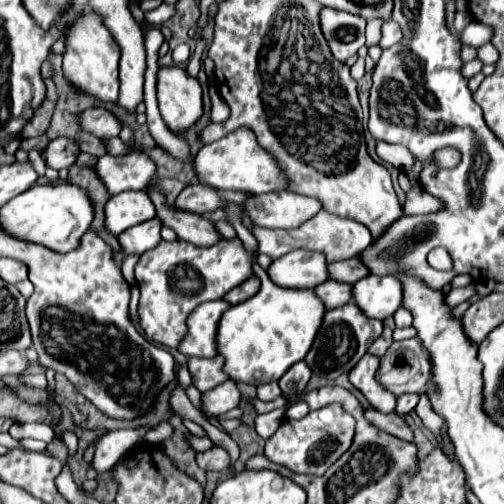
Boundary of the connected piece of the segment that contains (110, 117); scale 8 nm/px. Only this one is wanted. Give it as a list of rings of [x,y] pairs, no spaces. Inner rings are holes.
[[[87,108],[81,114],[81,126],[97,138],[113,138],[119,136],[123,122],[105,108]]]

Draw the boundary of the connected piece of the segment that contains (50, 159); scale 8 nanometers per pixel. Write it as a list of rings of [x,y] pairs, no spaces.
[[[55,138],[47,146],[47,164],[55,170],[69,168],[75,162],[75,154],[79,154],[79,144],[73,138]]]

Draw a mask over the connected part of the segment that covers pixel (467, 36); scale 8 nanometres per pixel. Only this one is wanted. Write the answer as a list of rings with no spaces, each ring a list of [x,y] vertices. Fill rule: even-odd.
[[[469,22],[465,26],[465,30],[461,32],[459,40],[463,42],[463,46],[471,46],[471,48],[479,48],[483,44],[487,44],[491,40],[493,30],[487,26],[481,26],[479,22]]]

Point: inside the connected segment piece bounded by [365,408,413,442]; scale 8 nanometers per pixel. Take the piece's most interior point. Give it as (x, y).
(393, 424)

